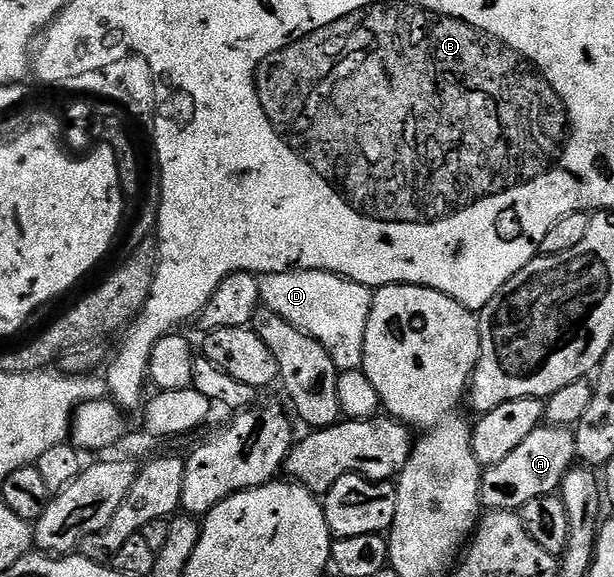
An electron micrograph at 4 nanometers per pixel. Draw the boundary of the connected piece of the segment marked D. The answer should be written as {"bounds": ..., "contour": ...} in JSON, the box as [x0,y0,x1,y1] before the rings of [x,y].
{"bounds":[259,271,373,372],"contour":[[[284,271],[271,273],[259,278],[259,293],[264,307],[279,313],[283,321],[297,327],[303,333],[315,337],[327,349],[331,361],[338,372],[360,371],[363,361],[363,341],[367,337],[367,317],[371,317],[373,291],[342,275],[332,275],[329,271]]]}

